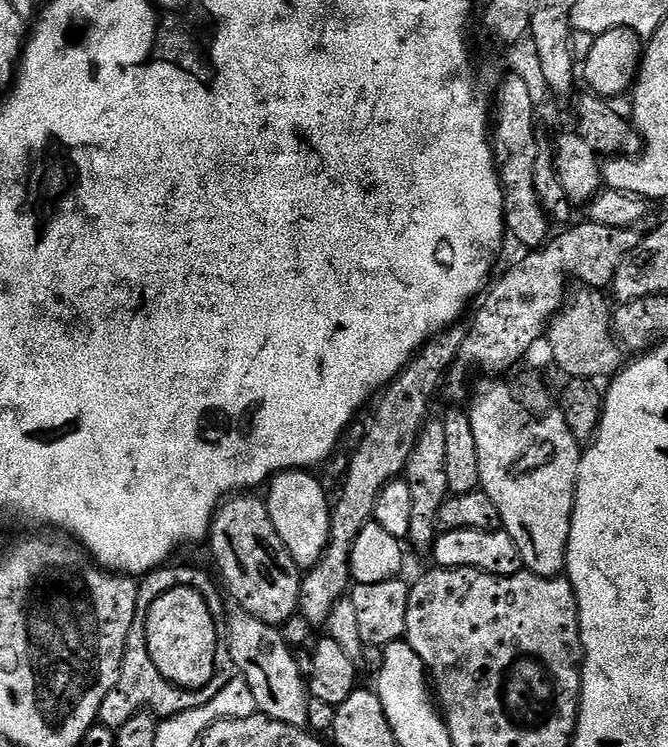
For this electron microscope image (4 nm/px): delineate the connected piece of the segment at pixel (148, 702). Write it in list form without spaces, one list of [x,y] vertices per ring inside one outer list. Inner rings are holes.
[[[161,566],[155,572],[143,577],[138,584],[138,602],[136,603],[136,613],[134,622],[130,626],[130,634],[127,635],[126,646],[124,647],[123,664],[120,667],[118,682],[114,684],[114,689],[106,694],[102,706],[99,708],[99,723],[106,725],[113,730],[120,728],[130,720],[138,711],[148,711],[157,718],[167,718],[177,716],[191,708],[202,706],[214,698],[216,688],[209,686],[200,691],[181,691],[169,685],[156,670],[150,654],[147,650],[147,638],[145,636],[145,622],[147,620],[147,610],[154,602],[160,592],[166,592],[178,586],[196,588],[202,598],[205,599],[206,606],[209,607],[210,614],[217,621],[223,621],[226,616],[224,612],[224,600],[221,589],[217,581],[207,576],[200,568],[172,568],[173,566]]]

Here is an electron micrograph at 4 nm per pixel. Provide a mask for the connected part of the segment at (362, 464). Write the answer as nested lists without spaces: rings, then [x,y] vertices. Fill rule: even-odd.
[[[458,329],[441,332],[435,342],[425,344],[381,395],[382,400],[350,460],[340,498],[335,499],[328,546],[322,559],[301,579],[298,612],[309,627],[327,625],[333,606],[349,591],[352,584],[349,560],[353,544],[373,519],[382,489],[397,479],[408,465],[417,438],[428,420],[430,404],[448,368],[455,365],[467,336],[465,329]]]

